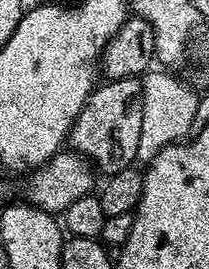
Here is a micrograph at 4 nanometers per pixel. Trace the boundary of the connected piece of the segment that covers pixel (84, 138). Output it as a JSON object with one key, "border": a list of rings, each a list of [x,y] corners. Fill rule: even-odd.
{"border":[[[115,78],[95,85],[88,96],[80,116],[70,130],[69,145],[94,163],[103,175],[115,174],[125,166],[134,166],[137,144],[140,141],[140,124],[143,123],[142,79]]]}

